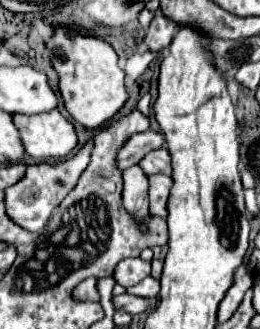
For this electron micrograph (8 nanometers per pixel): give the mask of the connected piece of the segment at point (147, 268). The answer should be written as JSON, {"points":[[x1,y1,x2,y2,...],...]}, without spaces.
{"points":[[135,257,135,259,123,259,117,265,113,277,115,277,115,281,119,285,131,287,131,285,143,281,149,273,151,273,151,263,149,261,143,261,141,257]]}

